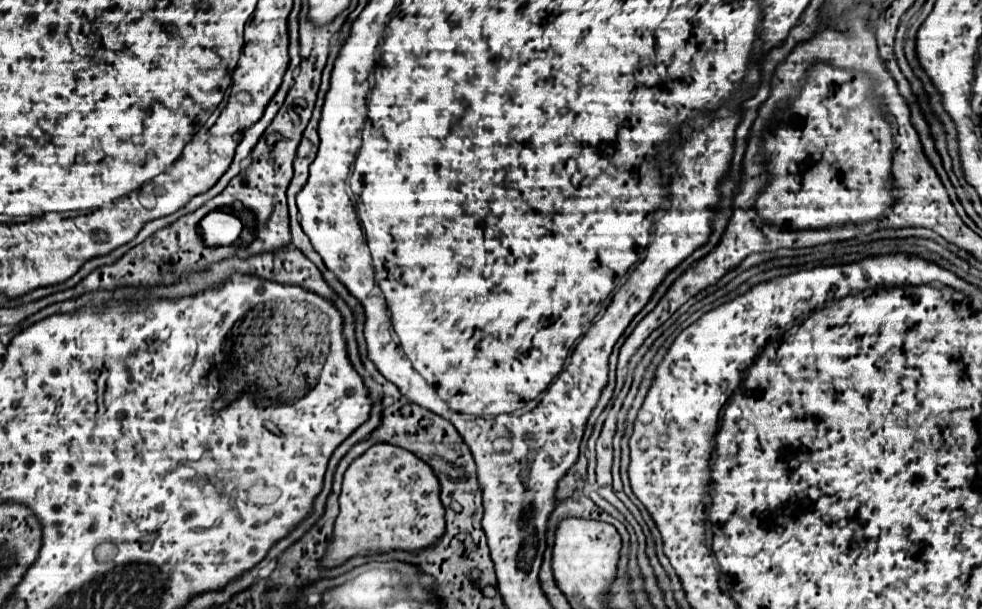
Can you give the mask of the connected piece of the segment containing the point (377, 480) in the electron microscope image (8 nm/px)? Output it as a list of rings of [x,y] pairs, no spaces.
[[[375,445],[355,459],[345,477],[339,497],[341,513],[327,553],[321,557],[323,569],[333,569],[357,555],[377,555],[387,551],[411,551],[433,547],[445,533],[445,507],[439,499],[439,481],[419,457],[391,445]]]

